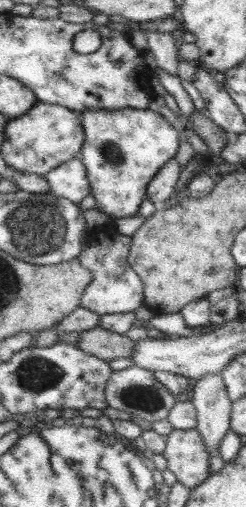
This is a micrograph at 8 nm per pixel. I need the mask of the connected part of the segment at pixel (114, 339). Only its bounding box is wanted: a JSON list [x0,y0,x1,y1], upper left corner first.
[77,326,137,361]

